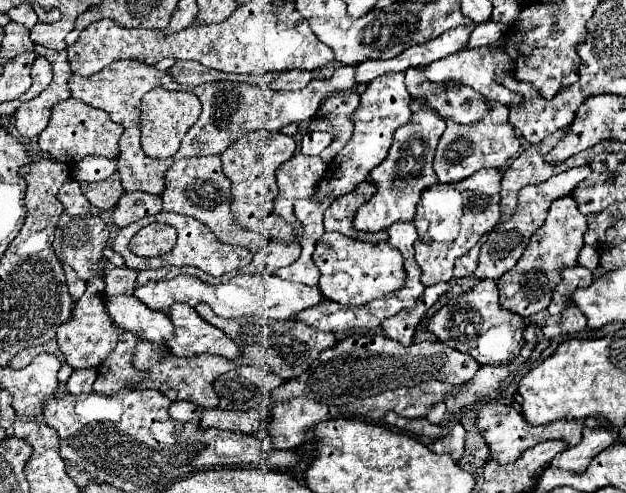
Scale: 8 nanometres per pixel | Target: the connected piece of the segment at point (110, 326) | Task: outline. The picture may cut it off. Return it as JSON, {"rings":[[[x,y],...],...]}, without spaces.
{"rings":[[[103,274],[93,276],[87,282],[87,290],[85,290],[83,298],[77,302],[77,306],[73,310],[73,318],[57,328],[59,350],[63,352],[67,364],[73,370],[79,370],[79,368],[97,368],[111,354],[113,346],[117,344],[119,332],[115,328],[115,324],[109,320],[109,314],[105,312],[105,306],[103,306],[103,296],[105,296],[103,288],[105,288]]]}

